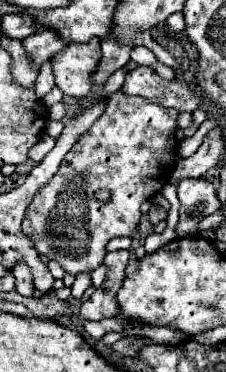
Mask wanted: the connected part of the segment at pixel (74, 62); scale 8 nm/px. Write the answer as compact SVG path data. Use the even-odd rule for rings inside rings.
M91 38L85 44L67 44L63 52L51 58L55 86L73 98L87 94L91 82L89 74L99 64L99 38Z

